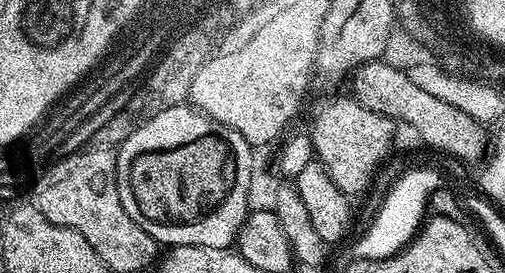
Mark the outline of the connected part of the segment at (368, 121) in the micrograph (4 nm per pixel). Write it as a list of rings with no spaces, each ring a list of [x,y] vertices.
[[[345,96],[317,112],[310,137],[315,157],[334,184],[338,184],[343,194],[355,196],[367,192],[376,169],[387,160],[388,150],[393,149],[393,131],[393,123],[384,115],[370,112],[370,108],[362,108],[362,104]]]

